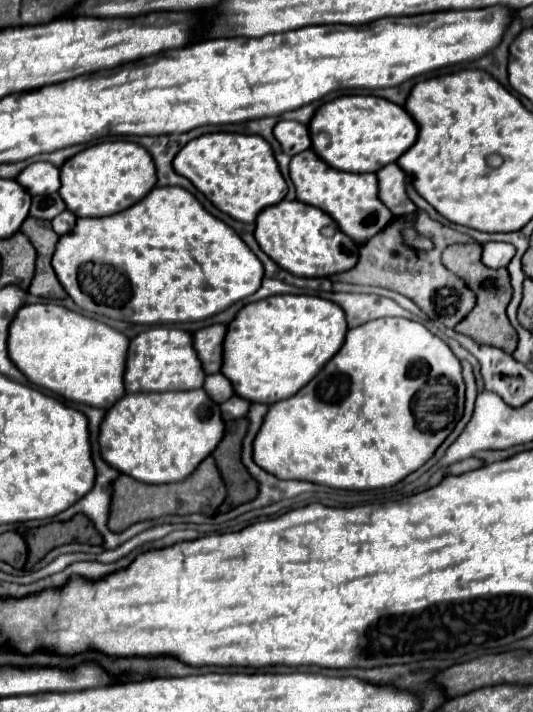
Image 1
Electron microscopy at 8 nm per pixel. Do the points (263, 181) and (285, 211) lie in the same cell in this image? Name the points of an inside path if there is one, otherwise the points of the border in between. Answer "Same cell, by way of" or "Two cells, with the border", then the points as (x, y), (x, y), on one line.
Two cells, with the border (254, 224), (256, 218), (258, 217), (258, 214), (260, 214), (260, 212), (262, 212), (264, 208), (269, 208), (274, 204), (279, 204), (284, 199)

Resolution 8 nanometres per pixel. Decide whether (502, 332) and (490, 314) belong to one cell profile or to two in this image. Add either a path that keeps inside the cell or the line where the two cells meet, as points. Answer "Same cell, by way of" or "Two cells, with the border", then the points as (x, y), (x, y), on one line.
Same cell, by way of (493, 324)

